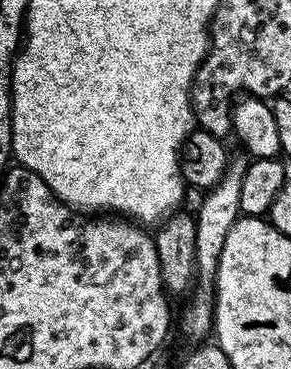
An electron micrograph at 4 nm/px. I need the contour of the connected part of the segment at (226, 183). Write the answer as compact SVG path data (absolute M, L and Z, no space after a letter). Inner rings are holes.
M245 158L229 160L224 177L215 187L210 188L201 196L202 204L196 210L196 263L198 265L198 278L192 294L189 296L190 304L182 315L182 331L194 341L202 341L205 335L211 334L214 326L214 274L218 268L220 252L224 250L224 240L228 238L228 229L240 217L240 185L246 176L248 166Z

